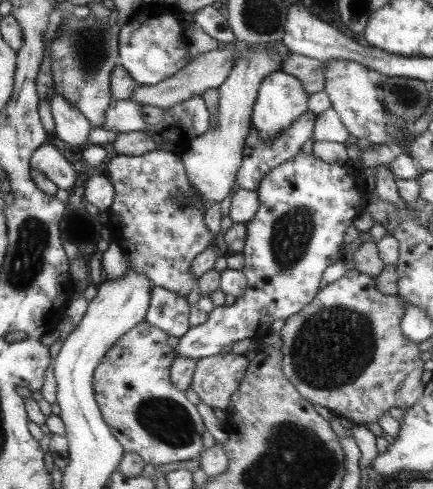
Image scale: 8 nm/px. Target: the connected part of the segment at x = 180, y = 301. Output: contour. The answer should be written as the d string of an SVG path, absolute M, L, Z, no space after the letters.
M152 287L149 292L149 308L143 321L179 339L190 328L187 319L189 310L185 297L161 287Z

